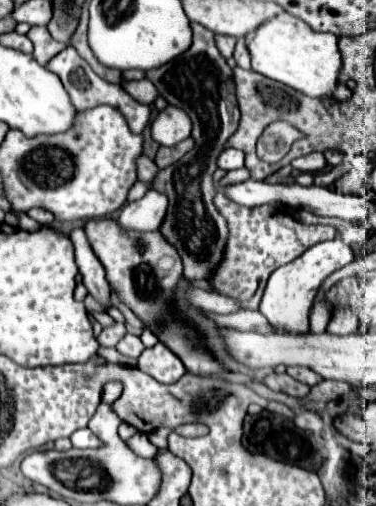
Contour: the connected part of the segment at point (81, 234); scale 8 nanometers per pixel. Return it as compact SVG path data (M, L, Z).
M81 227L73 229L70 233L70 239L73 241L75 263L77 263L81 277L83 277L83 285L97 301L107 303L111 297L111 289L105 279L105 269L103 269L101 261L97 259L97 255L93 253L85 231Z

